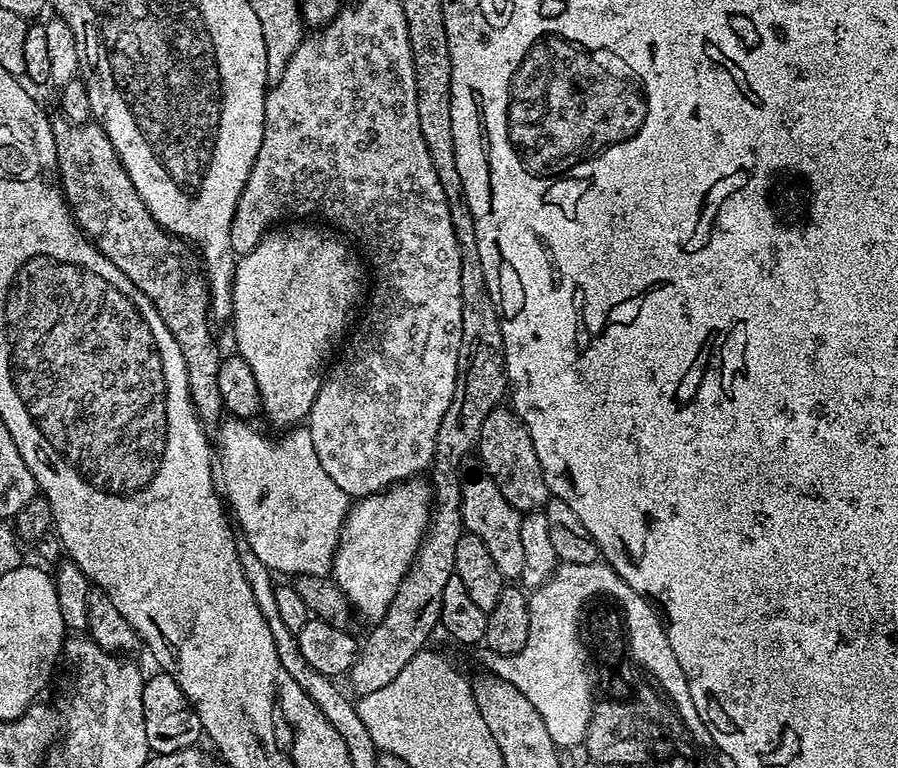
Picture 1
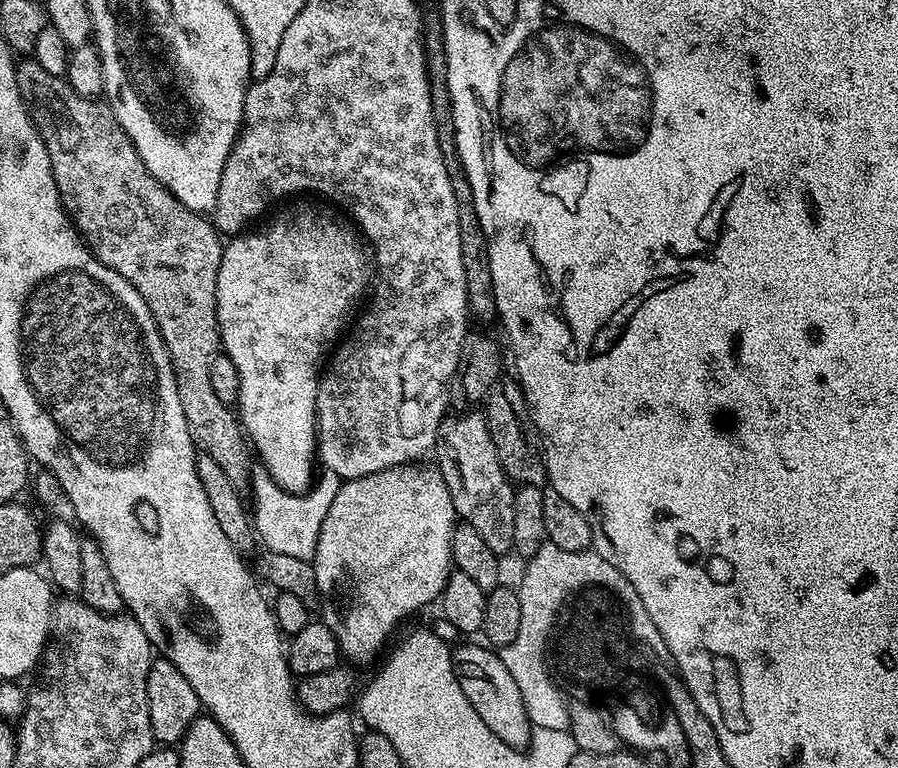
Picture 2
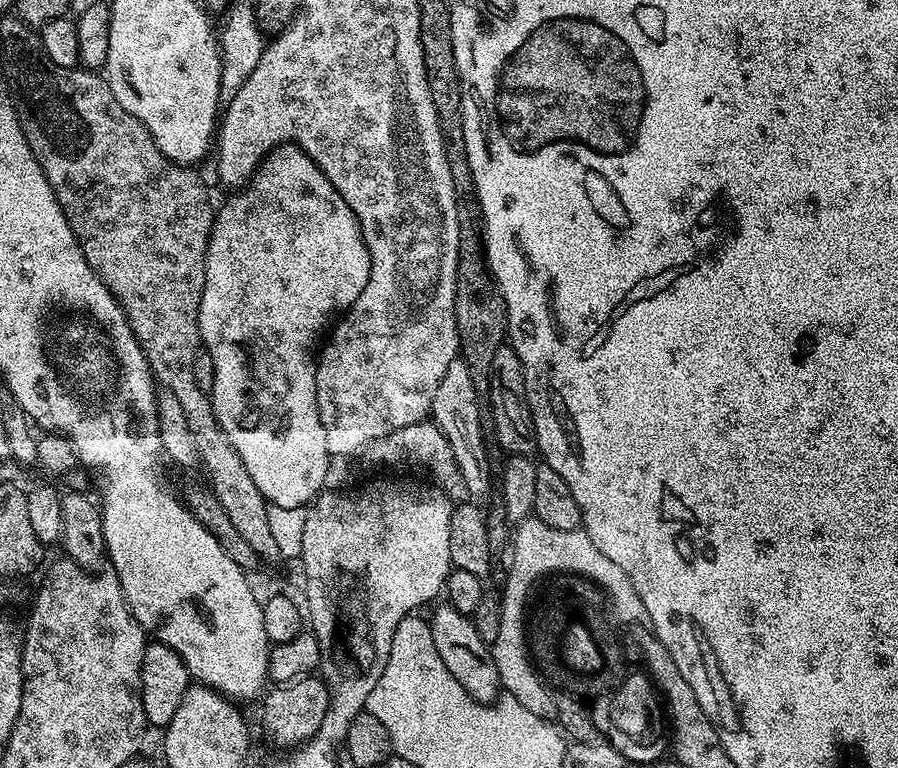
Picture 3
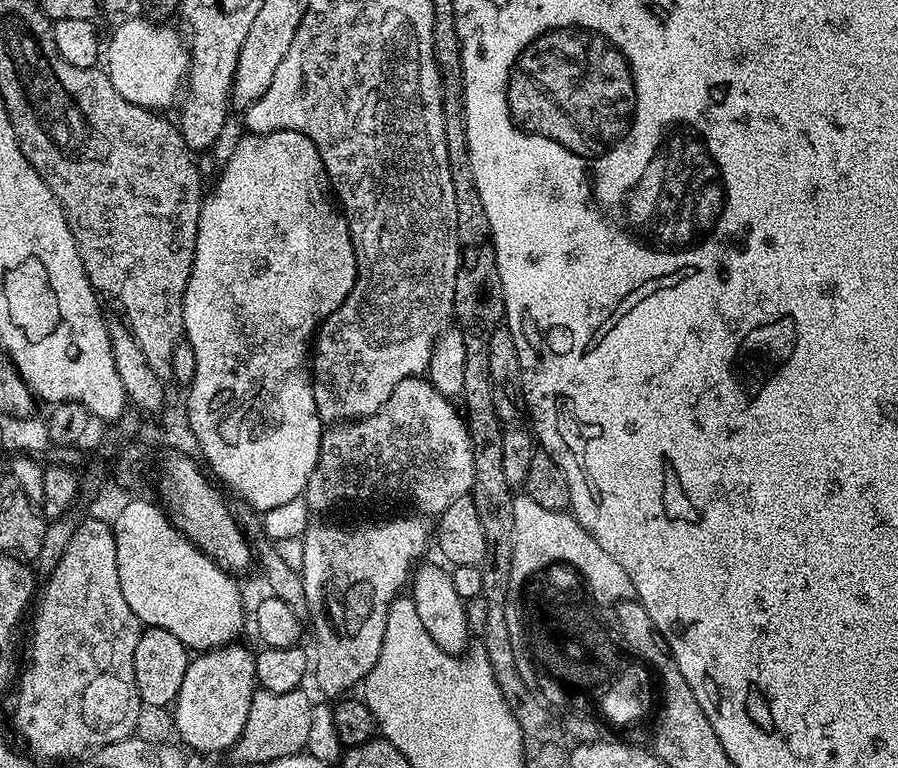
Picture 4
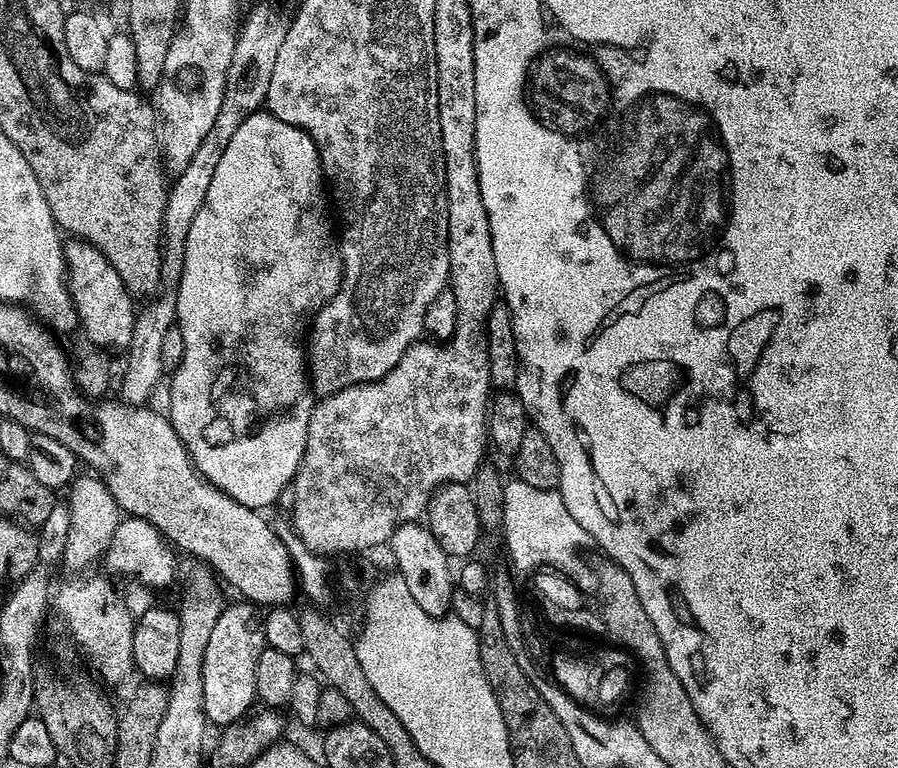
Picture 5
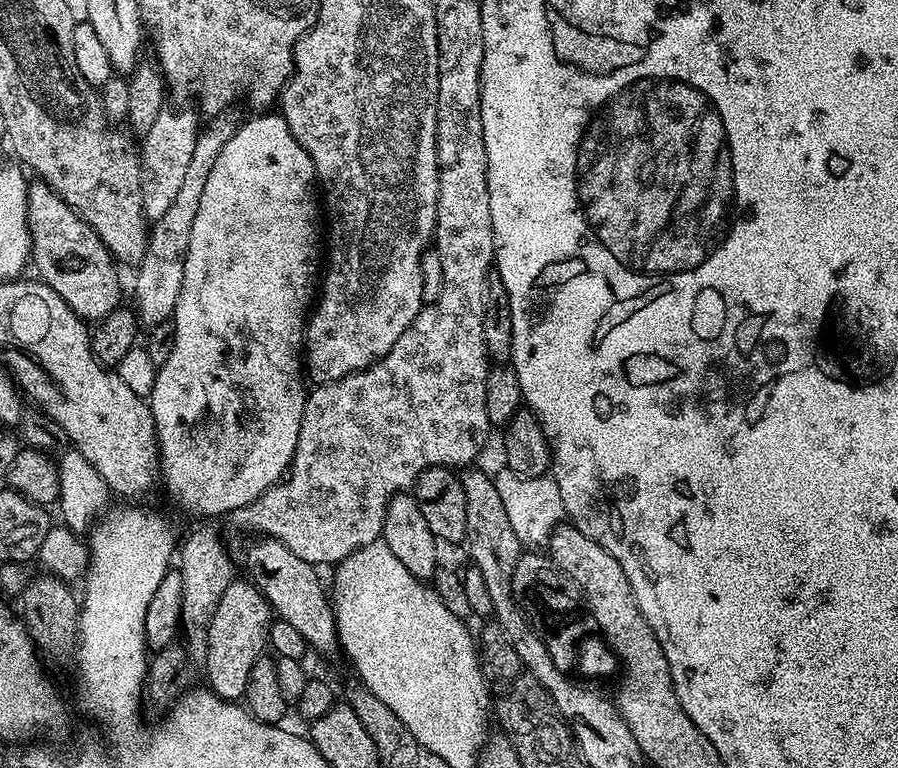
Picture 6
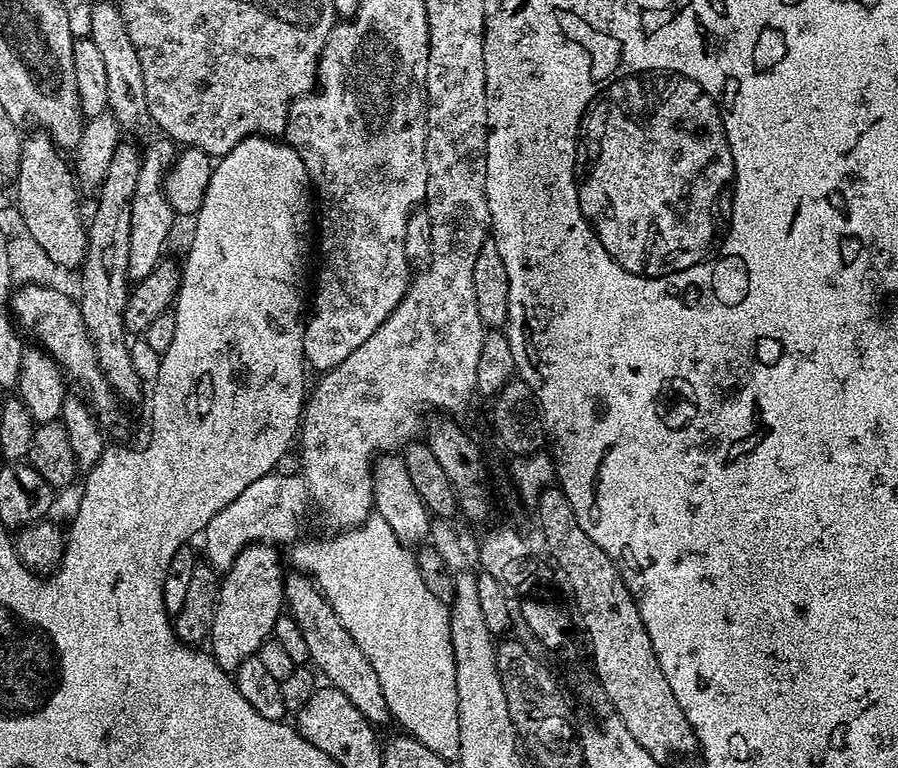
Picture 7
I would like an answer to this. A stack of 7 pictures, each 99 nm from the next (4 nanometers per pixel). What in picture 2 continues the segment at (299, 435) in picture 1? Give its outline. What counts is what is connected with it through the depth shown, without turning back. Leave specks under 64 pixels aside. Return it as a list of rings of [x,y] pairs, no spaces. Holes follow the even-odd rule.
[[[263,466],[257,467],[253,471],[250,481],[250,493],[252,492],[251,523],[254,525],[259,543],[267,551],[307,561],[311,561],[315,557],[318,534],[322,530],[326,510],[330,510],[330,502],[334,502],[334,494],[338,494],[342,483],[338,474],[327,470],[321,471],[321,473],[321,476],[319,473],[318,479],[307,492],[293,494],[282,490],[278,486],[278,482],[274,482],[274,478],[270,478],[270,474]]]

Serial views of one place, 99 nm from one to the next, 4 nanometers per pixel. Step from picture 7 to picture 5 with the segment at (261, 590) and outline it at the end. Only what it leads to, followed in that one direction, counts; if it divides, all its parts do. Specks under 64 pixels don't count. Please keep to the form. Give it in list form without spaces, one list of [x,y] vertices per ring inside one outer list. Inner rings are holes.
[[[251,602],[239,603],[229,603],[222,610],[202,658],[202,706],[205,721],[209,725],[235,724],[245,719],[257,703],[254,673],[258,666],[258,654],[262,654],[266,647],[264,621],[257,605]]]

